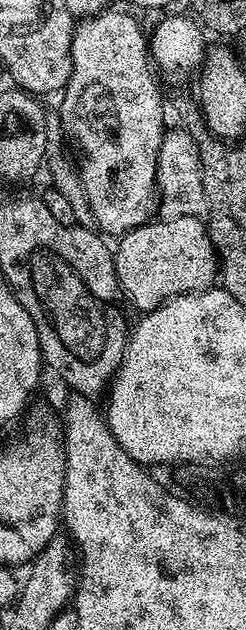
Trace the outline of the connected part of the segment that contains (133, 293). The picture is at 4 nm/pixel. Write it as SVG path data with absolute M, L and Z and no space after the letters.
M201 218L153 219L117 241L120 242L114 245L114 260L120 291L127 304L139 311L154 310L169 297L203 293L217 284L218 254Z

